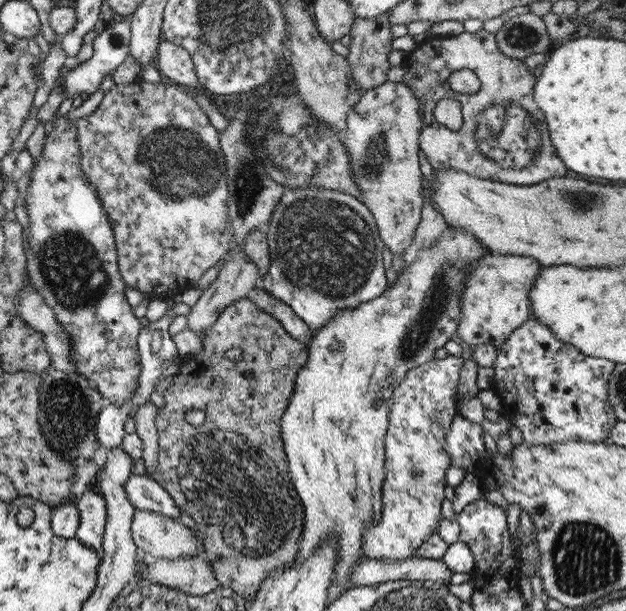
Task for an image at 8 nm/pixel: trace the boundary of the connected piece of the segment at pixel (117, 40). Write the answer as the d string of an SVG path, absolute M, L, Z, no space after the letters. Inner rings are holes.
M123 17L121 21L111 25L107 29L104 29L99 33L92 42L93 54L89 60L78 63L77 66L70 68L68 73L64 74L62 81L60 82L60 88L62 88L62 94L65 97L73 96L77 97L78 94L84 92L90 95L95 92L102 81L102 77L106 74L111 74L112 70L121 64L129 54L130 43L130 21L129 17Z

